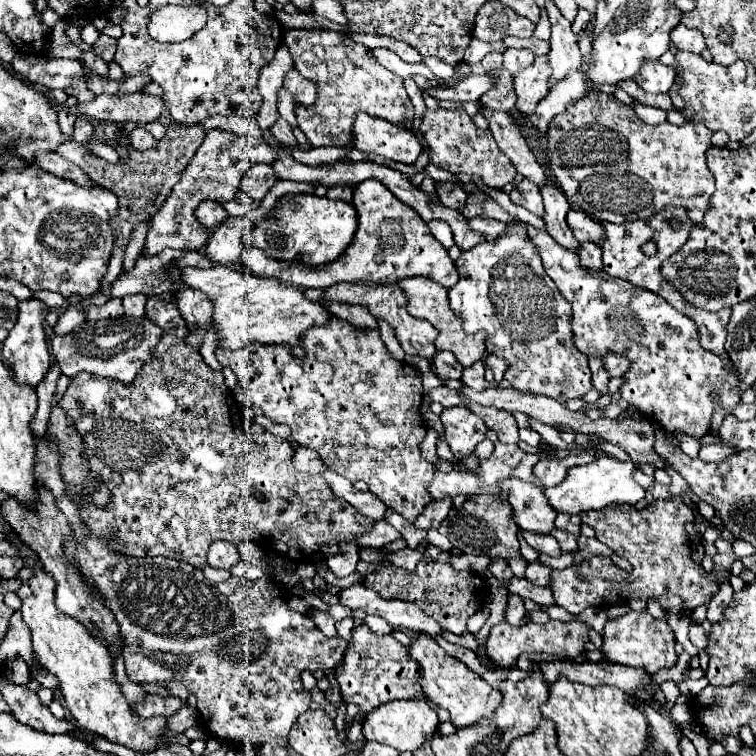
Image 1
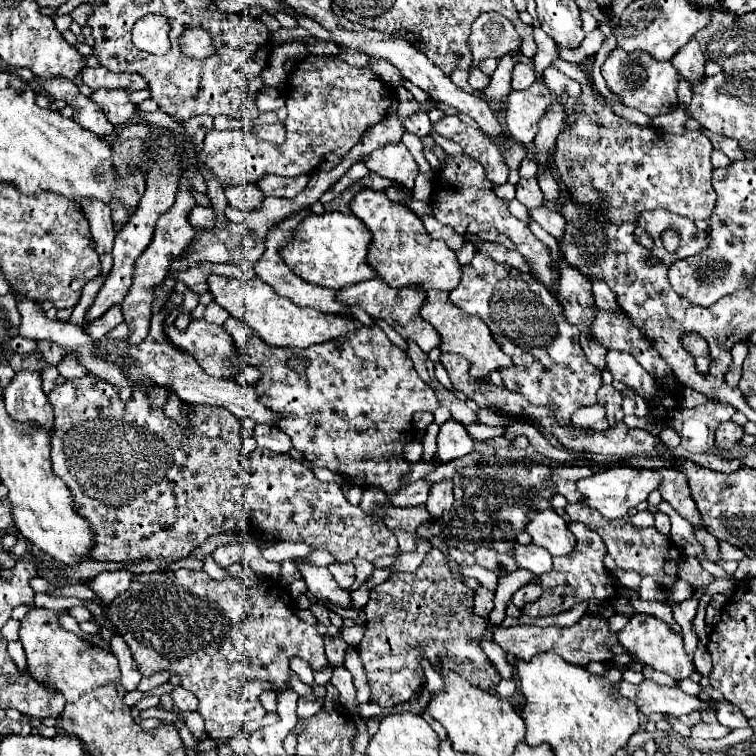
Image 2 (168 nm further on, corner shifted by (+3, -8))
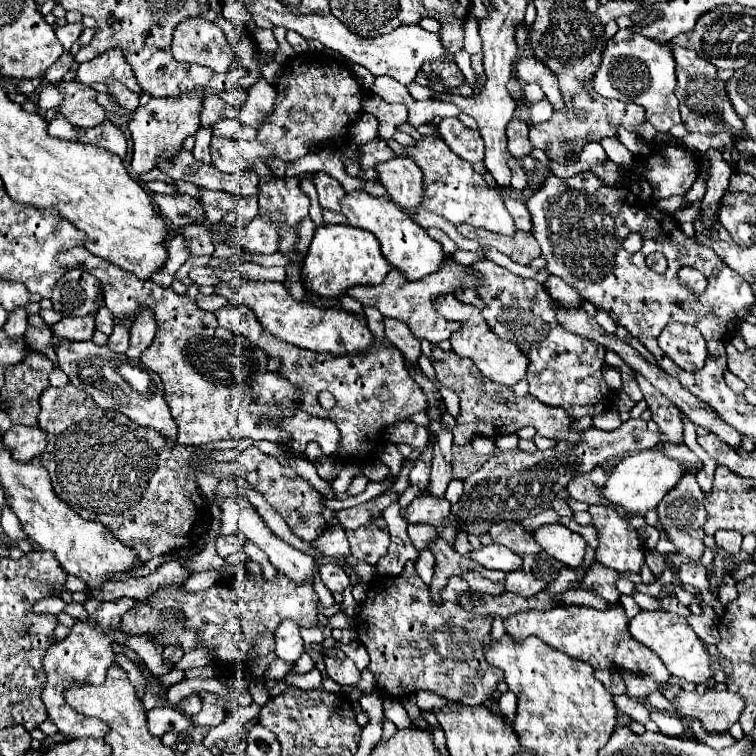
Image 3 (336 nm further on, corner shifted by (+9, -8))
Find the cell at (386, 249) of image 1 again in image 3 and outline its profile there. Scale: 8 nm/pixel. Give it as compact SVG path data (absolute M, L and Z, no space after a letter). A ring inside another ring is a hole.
M354 191L354 193L346 193L344 199L340 201L340 205L342 205L342 213L346 215L346 219L352 227L362 227L380 241L382 255L394 269L398 269L404 275L404 279L408 279L408 281L422 279L422 277L438 271L440 265L444 263L446 253L442 251L442 245L438 241L434 241L432 237L428 237L428 233L420 225L416 225L390 199L372 197L364 191Z

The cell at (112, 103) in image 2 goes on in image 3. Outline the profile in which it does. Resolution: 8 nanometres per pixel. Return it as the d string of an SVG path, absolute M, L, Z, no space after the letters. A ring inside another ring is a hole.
M80 81L64 83L64 89L66 95L58 109L66 115L70 123L80 127L96 127L106 119L106 109L96 101L96 89Z

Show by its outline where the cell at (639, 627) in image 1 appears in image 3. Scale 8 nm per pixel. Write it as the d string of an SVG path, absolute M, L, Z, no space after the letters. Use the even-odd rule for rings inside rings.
M640 611L636 617L630 619L628 631L638 643L652 649L674 677L692 683L702 683L712 677L710 655L706 653L702 639L692 631L692 627L686 623L684 617L676 613L662 613L662 611Z

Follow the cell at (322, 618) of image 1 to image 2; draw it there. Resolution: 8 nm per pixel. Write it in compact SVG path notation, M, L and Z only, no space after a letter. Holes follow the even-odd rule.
M338 635L334 639L326 639L324 641L324 649L326 649L326 657L328 657L328 663L332 667L340 667L344 665L344 655L346 655L346 643L344 639Z

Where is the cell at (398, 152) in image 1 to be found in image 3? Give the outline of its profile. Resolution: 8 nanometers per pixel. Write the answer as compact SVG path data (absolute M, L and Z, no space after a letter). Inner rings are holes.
M392 157L378 163L376 173L396 205L408 211L422 205L422 171L410 157Z

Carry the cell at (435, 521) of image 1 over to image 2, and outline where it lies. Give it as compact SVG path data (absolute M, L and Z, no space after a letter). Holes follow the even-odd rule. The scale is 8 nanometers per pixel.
M438 481L432 485L432 493L428 495L428 501L426 501L426 509L428 513L432 513L432 517L442 517L444 511L448 511L454 503L454 497L452 497L452 487L454 483L452 481Z

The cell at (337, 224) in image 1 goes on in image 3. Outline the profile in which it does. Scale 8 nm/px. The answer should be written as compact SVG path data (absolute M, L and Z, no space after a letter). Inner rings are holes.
M320 225L308 245L300 281L304 289L318 297L342 297L352 285L378 285L390 271L390 263L382 257L378 239L372 233L352 225Z

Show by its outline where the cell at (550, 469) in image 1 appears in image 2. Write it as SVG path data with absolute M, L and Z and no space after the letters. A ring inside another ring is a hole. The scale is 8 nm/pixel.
M582 465L582 467L560 467L560 469L554 469L552 481L554 481L556 491L560 495L564 495L570 503L578 503L580 493L576 489L576 481L580 481L582 477L590 477L592 473L594 471L586 465Z

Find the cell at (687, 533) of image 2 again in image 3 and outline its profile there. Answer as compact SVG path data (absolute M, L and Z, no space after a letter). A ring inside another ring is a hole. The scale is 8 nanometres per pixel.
M729 575L724 577L724 584L719 589L720 601L724 603L724 606L730 604L738 596L736 590L736 582Z

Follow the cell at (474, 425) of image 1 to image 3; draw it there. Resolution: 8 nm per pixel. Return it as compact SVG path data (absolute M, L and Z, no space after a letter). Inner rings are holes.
M430 441L430 445L422 451L422 455L416 459L416 463L410 471L410 485L418 485L422 489L428 485L430 469L432 469L432 463L430 463L432 455L434 455L434 449L432 449L432 441Z

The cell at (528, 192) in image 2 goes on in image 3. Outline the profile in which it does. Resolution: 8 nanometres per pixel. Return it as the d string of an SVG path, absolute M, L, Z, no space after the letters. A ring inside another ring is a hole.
M512 159L512 161L510 161L510 169L512 169L510 189L512 189L512 191L524 191L524 189L528 189L528 177L526 177L524 169L520 167L520 161L518 161L518 159Z

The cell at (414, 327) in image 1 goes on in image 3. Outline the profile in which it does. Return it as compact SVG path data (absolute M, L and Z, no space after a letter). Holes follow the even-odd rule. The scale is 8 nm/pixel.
M448 257L446 265L442 265L442 269L438 269L436 273L430 273L418 281L406 281L402 275L398 275L398 271L392 269L380 285L354 285L354 289L348 289L346 295L360 301L364 307L378 309L384 317L392 317L392 319L406 323L418 341L426 339L432 345L436 345L440 341L446 341L450 337L450 333L454 329L458 329L458 323L448 321L442 315L438 315L434 311L432 299L440 293L454 293L454 289L458 289L458 285L462 285L462 281L466 281L466 285L474 285L474 281L470 281L470 267L458 265L454 259Z

